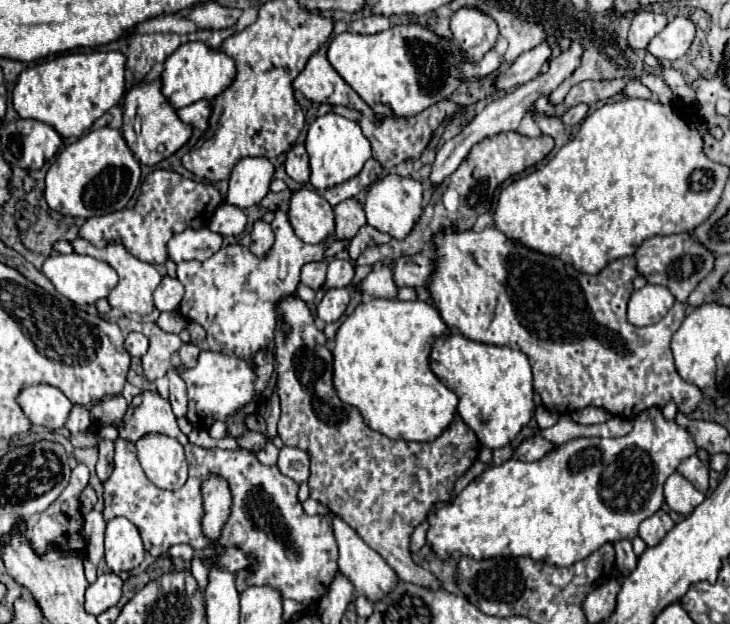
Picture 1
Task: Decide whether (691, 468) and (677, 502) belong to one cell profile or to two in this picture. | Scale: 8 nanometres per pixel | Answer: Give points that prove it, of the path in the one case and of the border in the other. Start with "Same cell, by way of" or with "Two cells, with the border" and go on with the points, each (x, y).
Two cells, with the border (677, 472), (681, 473), (683, 477), (686, 477), (697, 489), (700, 489), (701, 491), (707, 493)

